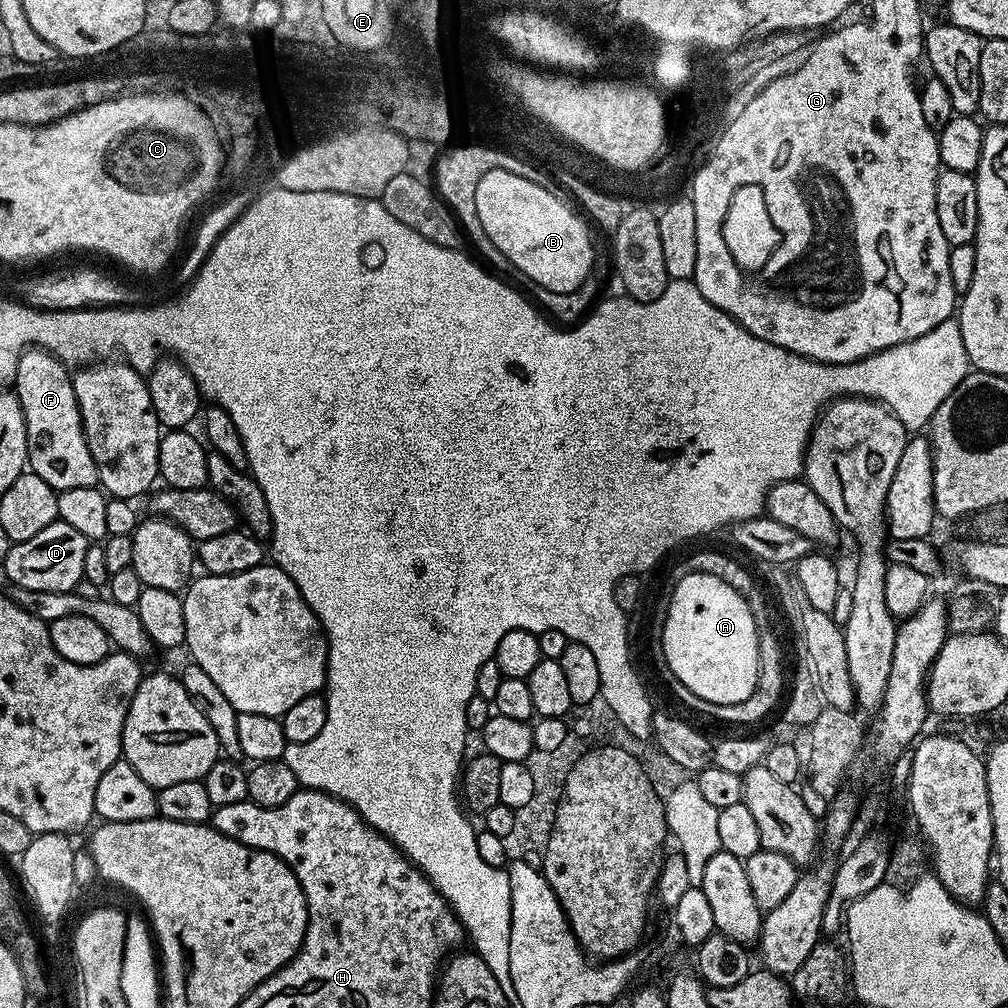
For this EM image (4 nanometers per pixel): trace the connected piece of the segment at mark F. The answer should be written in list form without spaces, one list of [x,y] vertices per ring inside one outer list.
[[[25,347],[16,363],[14,391],[26,418],[27,467],[57,493],[79,490],[82,486],[95,488],[100,482],[94,454],[90,454],[86,442],[78,398],[74,398],[72,378],[69,365],[45,348]]]

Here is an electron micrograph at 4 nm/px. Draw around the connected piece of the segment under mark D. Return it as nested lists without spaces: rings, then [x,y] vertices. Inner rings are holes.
[[[57,519],[46,530],[34,534],[34,538],[26,538],[26,542],[12,545],[10,554],[6,554],[6,562],[2,572],[8,575],[8,584],[17,584],[26,590],[54,590],[70,592],[77,587],[76,583],[84,580],[84,563],[89,540],[74,526],[66,526],[66,522]]]

